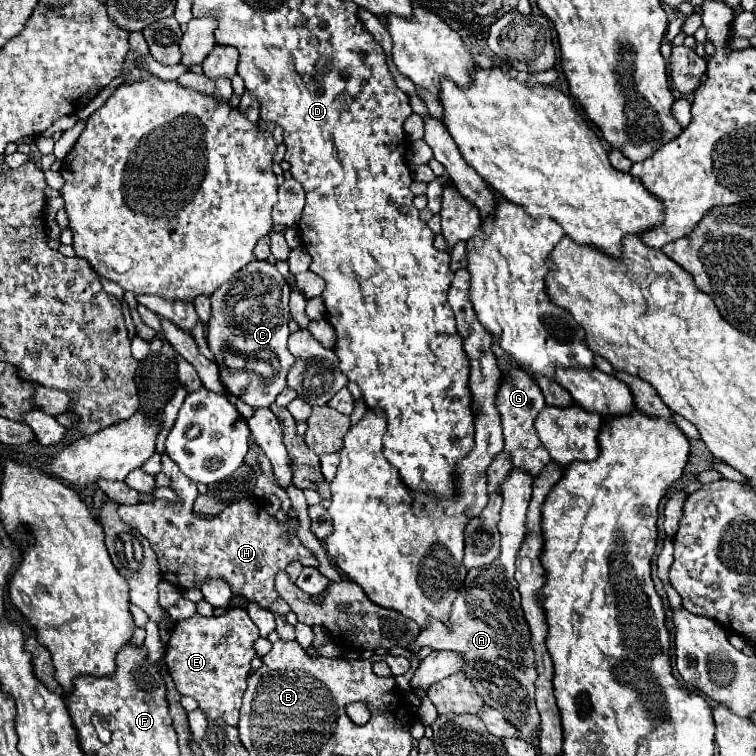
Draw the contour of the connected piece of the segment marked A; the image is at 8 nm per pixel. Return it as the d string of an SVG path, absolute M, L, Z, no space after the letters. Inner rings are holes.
M510 472L508 480L502 484L502 520L498 530L502 534L500 556L486 566L468 570L464 584L458 590L458 596L448 614L448 622L442 622L434 616L428 618L428 626L416 638L410 652L418 652L422 646L434 650L454 650L462 654L466 666L462 672L472 680L476 692L490 706L498 708L504 718L518 728L524 742L534 744L536 734L540 732L540 712L536 708L536 652L532 648L532 634L524 612L520 606L520 592L516 588L514 570L520 546L528 534L526 530L526 510L530 504L532 480L524 472Z

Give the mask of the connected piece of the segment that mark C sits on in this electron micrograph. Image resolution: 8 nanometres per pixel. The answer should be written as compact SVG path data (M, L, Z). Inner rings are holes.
M252 260L232 280L222 284L212 296L212 320L208 322L208 346L216 356L220 380L226 390L242 398L252 408L270 406L286 388L286 374L294 364L294 356L286 348L290 286L268 260ZM226 352L238 356L238 362L226 358Z

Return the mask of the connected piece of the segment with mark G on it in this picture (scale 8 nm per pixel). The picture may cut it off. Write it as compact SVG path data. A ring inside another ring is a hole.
M512 368L506 374L502 374L502 380L500 380L500 386L496 392L496 408L498 408L500 418L502 418L504 452L510 456L512 468L524 470L526 474L532 476L532 480L536 480L540 476L540 472L552 460L548 456L548 450L540 444L536 430L534 430L534 420L544 410L544 406L546 406L546 402L544 402L544 396L540 392L540 386L522 368Z

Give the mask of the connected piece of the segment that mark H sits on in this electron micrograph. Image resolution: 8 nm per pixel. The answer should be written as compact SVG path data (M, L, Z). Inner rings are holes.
M162 454L162 472L170 478L170 488L178 494L178 502L154 500L148 504L118 506L118 516L130 528L148 538L158 556L162 578L180 590L202 588L206 580L224 580L234 596L244 596L262 608L270 608L278 598L274 590L274 576L290 562L300 560L304 566L312 564L310 552L296 540L294 522L278 524L260 500L244 498L226 506L218 516L198 516L192 510L196 500L196 484L180 472L180 468ZM292 530L292 544L284 544L280 536Z

